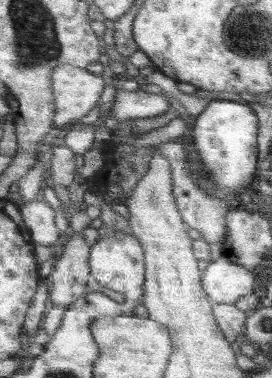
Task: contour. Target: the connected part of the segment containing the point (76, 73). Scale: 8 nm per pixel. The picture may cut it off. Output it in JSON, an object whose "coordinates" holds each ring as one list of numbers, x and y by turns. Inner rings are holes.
{"coordinates":[[73,64,62,65,58,70,55,70,54,87,57,98,56,106,58,107,55,118,56,127,62,129,63,125,77,123,90,115,98,107,98,103,102,101,107,82,107,75,96,75,96,73,90,73,88,69]]}

